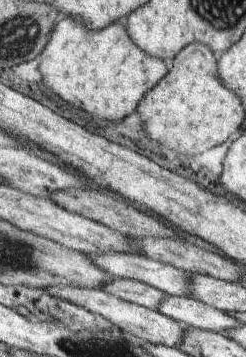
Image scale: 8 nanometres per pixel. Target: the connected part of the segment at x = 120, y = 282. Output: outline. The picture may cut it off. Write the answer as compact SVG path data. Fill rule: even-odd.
M111 277L102 286L102 289L124 301L137 303L155 310L157 310L157 305L166 295L162 290L153 288L138 280L117 277Z

